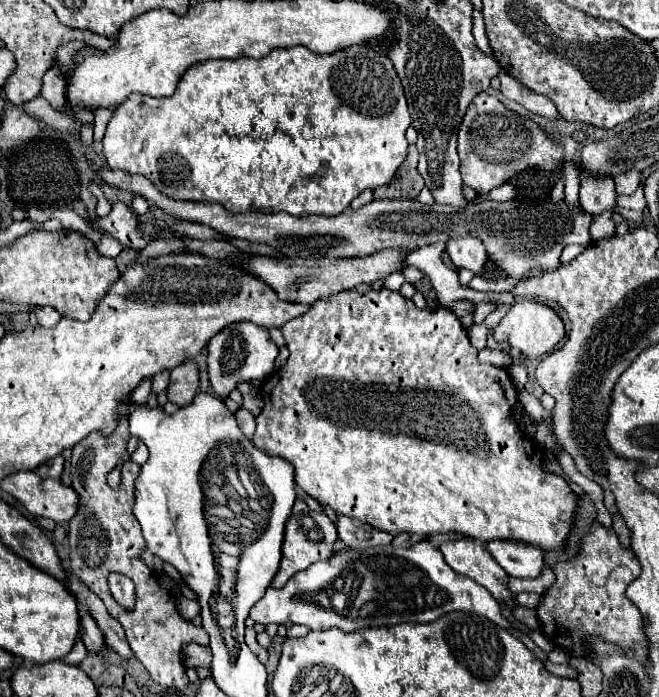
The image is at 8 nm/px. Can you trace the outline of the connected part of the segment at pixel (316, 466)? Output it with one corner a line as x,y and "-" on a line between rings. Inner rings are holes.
387,288
379,292
371,290
365,296
361,296
355,290
347,290
343,294
321,298
311,306
307,314
293,318
291,322
281,326
281,332
287,340
287,348
291,354
287,366
277,370
269,378
269,382
261,386
261,398
265,402
265,408
257,416
257,430
253,440
255,446
259,446
259,450
263,450
265,454
281,456
293,462
295,482
301,492
313,496
321,504
329,504
337,514
365,520
371,526
393,536
399,532
421,536
455,532
481,542
517,540
553,552
565,548
565,542
573,530
579,496
569,488
569,484
561,476
549,472
543,466
543,448
537,446
533,440
527,440
519,430
517,422
511,420
513,408
517,404
517,390
507,368
479,364
477,350
471,346
467,330
461,326
461,322
449,308
419,310
411,300
405,300
399,292

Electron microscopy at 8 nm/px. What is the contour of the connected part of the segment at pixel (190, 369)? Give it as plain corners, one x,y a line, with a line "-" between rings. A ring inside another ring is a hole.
183,362
171,370
171,380
167,386
169,402
177,406
187,406
199,390
199,370
195,362

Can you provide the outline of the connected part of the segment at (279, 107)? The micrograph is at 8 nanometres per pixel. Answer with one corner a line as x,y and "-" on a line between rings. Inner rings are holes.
369,40
367,44
349,46
347,50
337,50
333,54
315,54
305,46
293,46
293,48
277,48
261,60
241,56
235,60
207,60
189,66
181,76
177,90
169,98
149,98
141,94
131,94
121,106
115,108
115,114
107,124
107,132
103,138
103,154
109,166
131,170
131,174
143,174
155,184
155,188
161,194
175,200
217,202
227,210
241,210
241,212
269,210
269,212
287,212
293,216
307,216
307,214
337,216
363,190
367,188
375,190
391,182
395,170
407,156
409,144
405,138
405,130
409,124
411,124
411,116
407,110
403,84
393,68
393,62
385,54
381,42

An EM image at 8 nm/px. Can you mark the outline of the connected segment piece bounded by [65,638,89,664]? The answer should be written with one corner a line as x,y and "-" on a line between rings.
77,638
77,642
75,642
75,646
73,646
73,650
65,656
65,662
67,664
79,664
83,658
87,658
87,648
85,648
85,644
83,644
83,640
81,638

